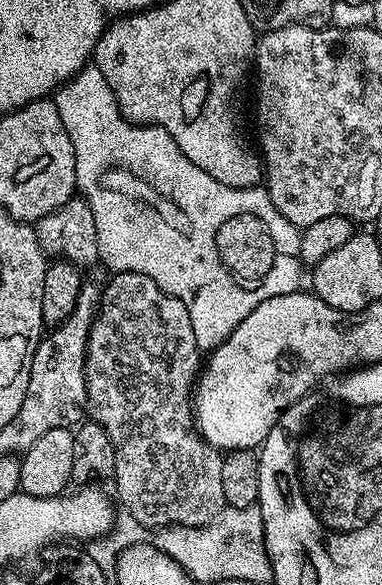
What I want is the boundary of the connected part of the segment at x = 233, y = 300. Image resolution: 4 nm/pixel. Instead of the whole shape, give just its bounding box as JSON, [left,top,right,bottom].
[52,65,281,353]

